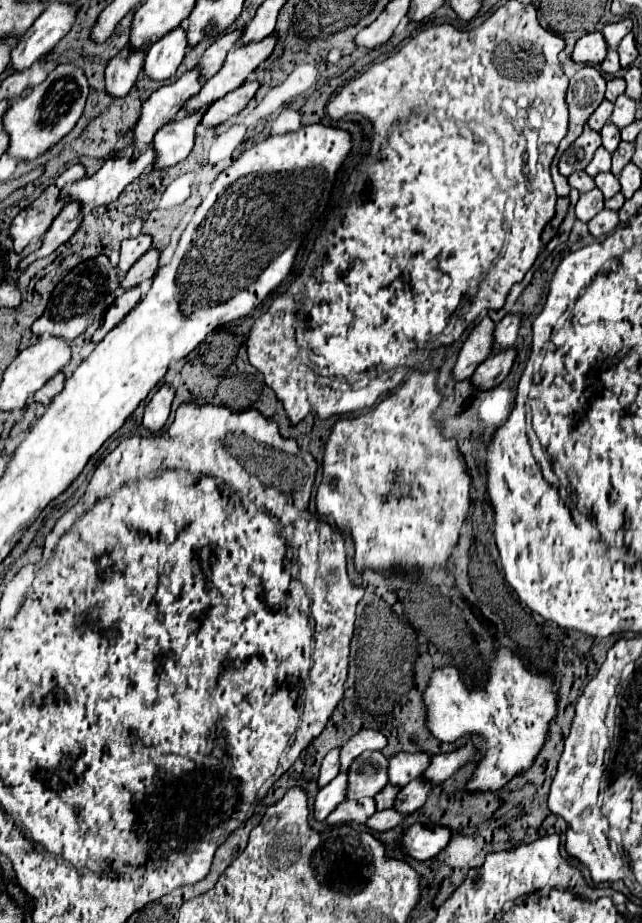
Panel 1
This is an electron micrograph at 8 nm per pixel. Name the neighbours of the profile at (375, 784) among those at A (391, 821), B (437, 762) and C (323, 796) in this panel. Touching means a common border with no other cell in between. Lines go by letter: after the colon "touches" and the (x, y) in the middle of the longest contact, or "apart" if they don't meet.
A: apart
B: apart
C: touches (347, 786)

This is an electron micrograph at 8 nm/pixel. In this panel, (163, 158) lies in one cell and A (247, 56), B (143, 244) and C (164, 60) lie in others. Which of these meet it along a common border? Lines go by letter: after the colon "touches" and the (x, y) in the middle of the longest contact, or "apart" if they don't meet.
A: touches (191, 113)
B: apart
C: apart

